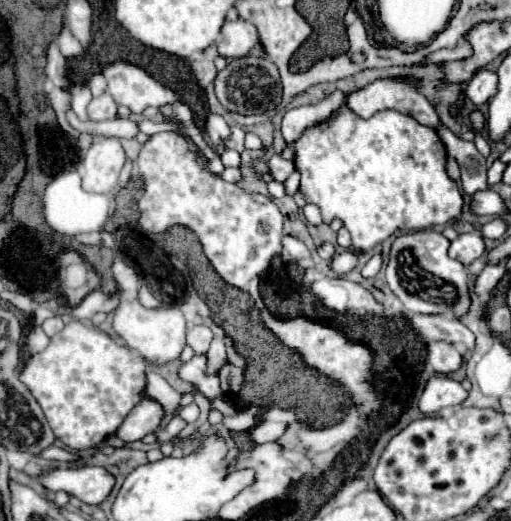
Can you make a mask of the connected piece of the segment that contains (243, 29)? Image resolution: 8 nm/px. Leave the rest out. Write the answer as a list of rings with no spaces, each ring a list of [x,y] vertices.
[[[237,18],[237,20],[227,20],[223,24],[221,40],[217,46],[223,58],[243,58],[257,44],[259,44],[257,28],[251,22]]]

